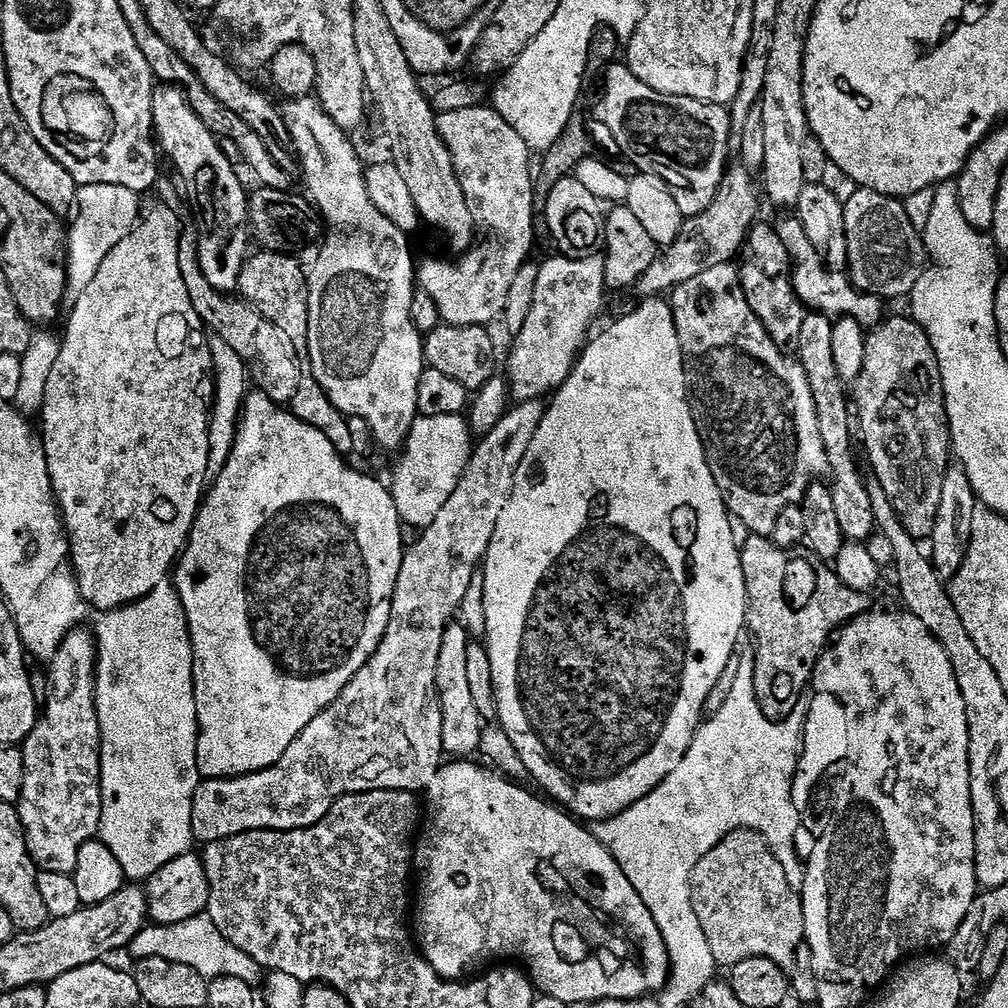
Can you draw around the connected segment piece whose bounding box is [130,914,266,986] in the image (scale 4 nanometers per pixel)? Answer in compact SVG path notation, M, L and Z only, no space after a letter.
M207 914L198 915L177 924L146 926L132 939L131 952L133 961L139 962L146 958L166 958L170 962L182 962L182 966L190 966L198 970L198 974L205 978L229 976L240 978L242 982L256 986L266 976L265 969L261 968L258 962L254 962L250 954L242 954L238 946L231 944L218 930L218 926L214 926L214 922Z

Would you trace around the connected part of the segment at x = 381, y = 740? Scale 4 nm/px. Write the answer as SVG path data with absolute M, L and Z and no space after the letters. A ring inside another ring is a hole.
M532 402L513 407L504 413L494 430L479 437L454 494L450 494L446 506L438 510L434 522L423 528L414 543L407 545L402 570L398 570L398 582L394 586L386 634L378 650L374 650L366 666L354 674L339 698L322 710L322 714L318 714L318 718L314 718L314 722L310 722L294 742L290 742L290 750L286 750L274 766L245 776L200 783L192 807L193 841L205 845L243 832L289 832L309 828L321 820L337 800L350 792L398 790L420 794L428 789L430 782L434 782L434 774L438 774L442 766L440 756L445 755L442 710L434 695L442 634L446 634L449 624L457 619L462 598L466 598L466 590L470 590L470 578L474 578L488 553L494 526L498 526L498 517L514 490L514 474L518 474L518 466L522 466L522 458L526 458L526 450L530 450L536 432L536 408Z

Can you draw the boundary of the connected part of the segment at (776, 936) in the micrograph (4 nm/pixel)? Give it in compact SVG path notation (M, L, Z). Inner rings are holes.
M739 828L694 866L692 905L717 961L733 965L751 956L765 956L782 969L794 968L798 948L805 943L804 901L786 882L782 862L758 832Z

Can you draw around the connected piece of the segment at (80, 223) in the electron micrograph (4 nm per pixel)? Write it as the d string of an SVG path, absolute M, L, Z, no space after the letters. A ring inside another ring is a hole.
M81 184L76 193L76 207L74 217L76 221L70 224L68 234L68 281L67 281L67 299L74 302L94 282L94 274L98 274L98 266L106 262L106 254L130 234L130 230L136 224L138 219L138 207L136 208L135 199L130 198L126 186L114 186L113 184Z

